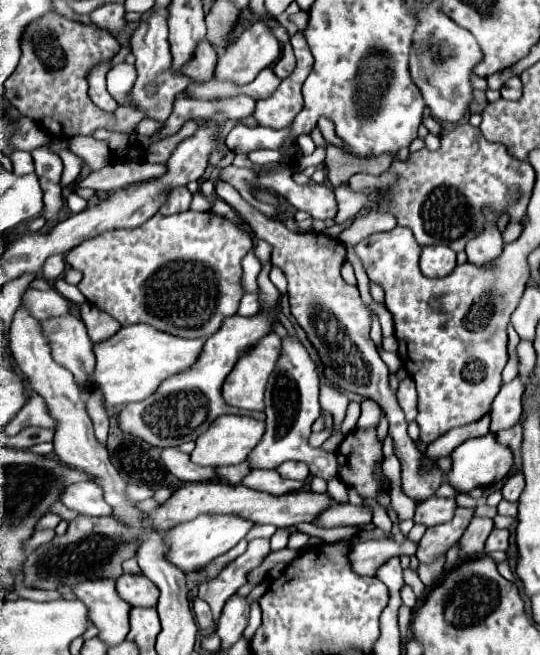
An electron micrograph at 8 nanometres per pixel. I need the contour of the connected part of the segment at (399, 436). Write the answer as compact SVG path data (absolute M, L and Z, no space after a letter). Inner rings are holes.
M216 180L216 194L242 216L250 232L254 232L254 238L266 240L268 244L274 246L272 264L278 266L288 280L288 296L290 296L292 314L296 316L298 324L306 330L308 340L318 350L320 360L324 362L326 380L344 392L348 390L364 398L376 400L380 408L384 410L386 420L390 424L388 434L394 440L394 454L402 462L404 494L410 496L412 500L426 500L434 496L436 488L442 482L442 472L440 470L430 472L430 474L422 472L424 454L418 450L418 446L412 442L412 438L406 432L404 412L396 400L396 392L388 384L388 366L382 362L376 350L376 344L370 338L370 312L360 300L358 288L346 284L340 276L340 266L346 260L344 244L322 232L308 232L308 234L290 232L282 222L266 218L260 210L252 208L240 196L240 192L228 182Z

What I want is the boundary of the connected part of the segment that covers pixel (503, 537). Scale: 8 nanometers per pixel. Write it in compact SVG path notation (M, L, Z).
M494 528L492 532L490 532L490 536L488 536L488 540L486 540L486 552L492 552L492 550L502 550L502 552L506 552L506 548L508 548L508 538L510 538L510 532L508 530L498 530L498 528Z

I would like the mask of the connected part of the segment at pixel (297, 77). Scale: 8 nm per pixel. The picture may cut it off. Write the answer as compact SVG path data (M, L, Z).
M296 32L290 38L294 50L296 50L296 68L294 72L280 82L276 92L264 100L256 102L256 108L252 112L252 118L258 122L258 126L268 128L288 128L296 114L304 106L302 98L302 84L306 76L310 74L310 68L314 64L314 56L308 48L308 42L302 32Z

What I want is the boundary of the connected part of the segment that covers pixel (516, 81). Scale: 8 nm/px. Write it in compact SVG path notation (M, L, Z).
M518 76L510 78L504 86L502 86L502 98L506 100L518 100L522 96L522 80Z

